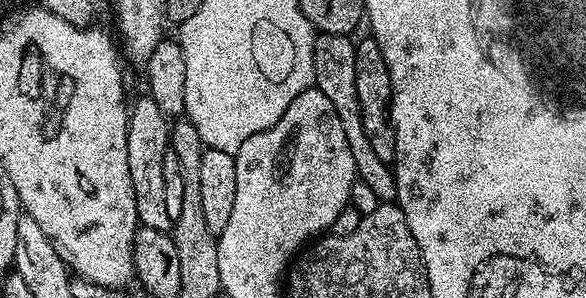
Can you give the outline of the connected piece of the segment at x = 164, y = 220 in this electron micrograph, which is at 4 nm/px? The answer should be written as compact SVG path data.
M141 95L131 102L128 110L128 134L126 135L126 164L130 166L130 183L134 187L134 203L136 204L136 220L143 227L154 227L154 231L169 232L173 226L170 215L166 212L166 174L162 171L162 159L166 159L166 151L170 148L170 121L162 111L158 111L158 103L147 95Z

